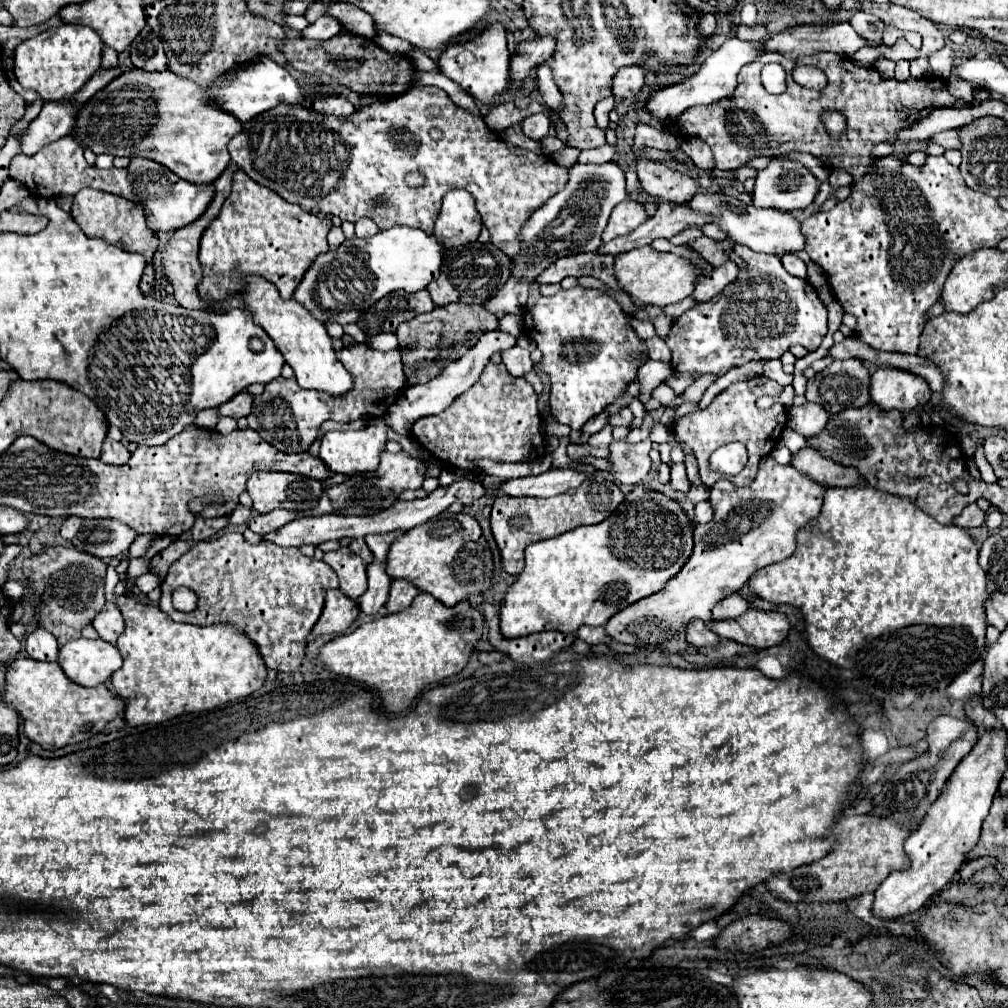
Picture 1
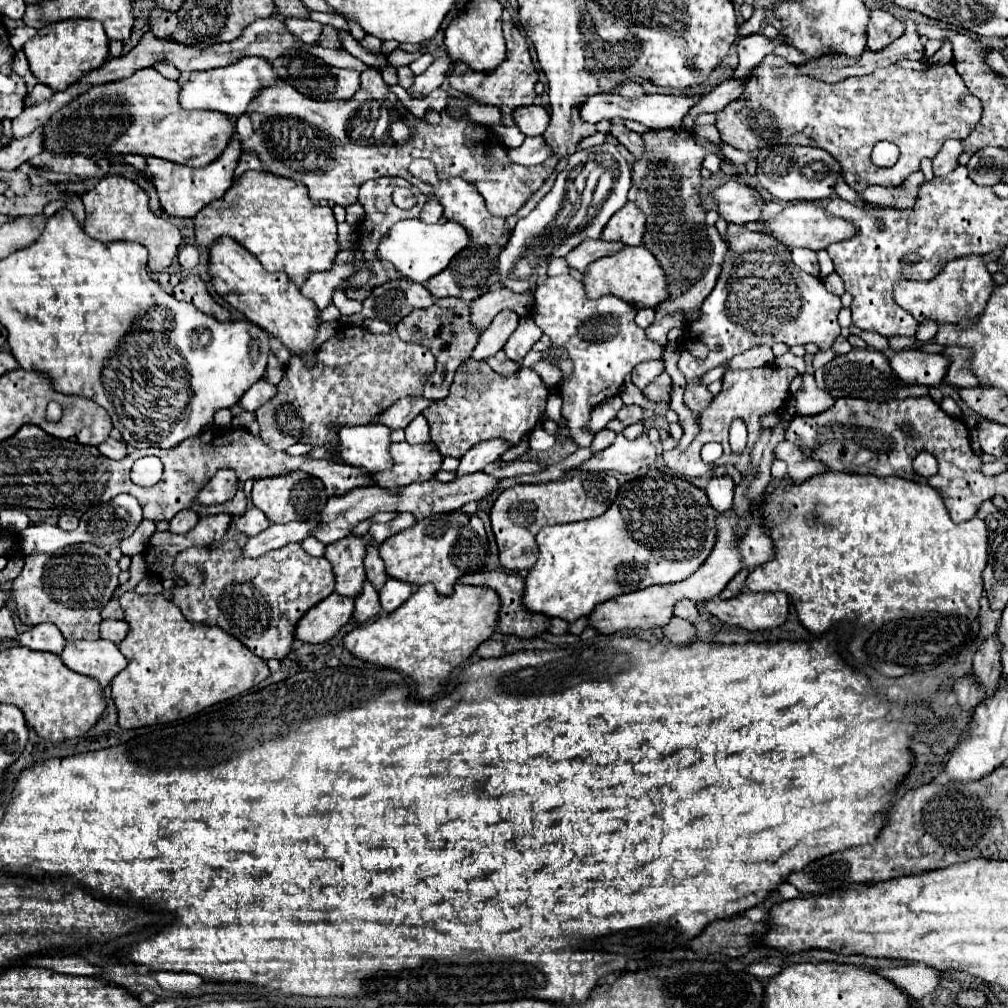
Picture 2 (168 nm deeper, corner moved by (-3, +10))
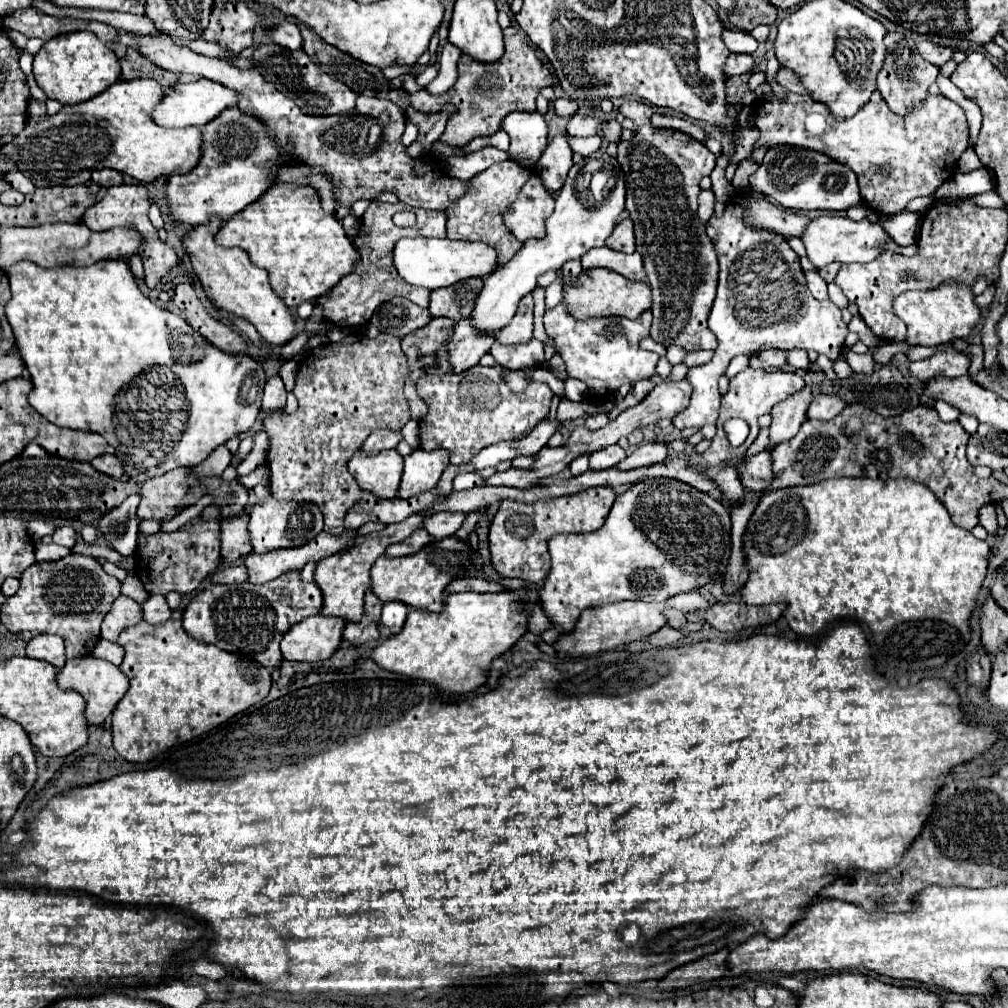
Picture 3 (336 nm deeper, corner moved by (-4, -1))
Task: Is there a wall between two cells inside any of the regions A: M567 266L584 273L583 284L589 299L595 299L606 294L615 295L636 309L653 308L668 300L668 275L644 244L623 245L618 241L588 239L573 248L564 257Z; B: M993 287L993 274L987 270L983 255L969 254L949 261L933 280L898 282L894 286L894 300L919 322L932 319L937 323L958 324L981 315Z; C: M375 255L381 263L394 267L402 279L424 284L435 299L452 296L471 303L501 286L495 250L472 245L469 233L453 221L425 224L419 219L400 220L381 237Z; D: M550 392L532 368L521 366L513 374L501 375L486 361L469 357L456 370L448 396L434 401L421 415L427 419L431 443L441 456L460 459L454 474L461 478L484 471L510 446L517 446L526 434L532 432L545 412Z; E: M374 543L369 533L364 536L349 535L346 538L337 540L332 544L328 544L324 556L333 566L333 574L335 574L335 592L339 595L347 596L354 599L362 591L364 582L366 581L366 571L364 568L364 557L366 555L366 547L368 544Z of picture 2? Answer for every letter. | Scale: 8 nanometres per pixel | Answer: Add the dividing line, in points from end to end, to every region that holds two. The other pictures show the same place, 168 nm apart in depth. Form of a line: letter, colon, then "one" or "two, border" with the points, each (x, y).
A: two, border (624, 245), (611, 255), (595, 259), (586, 268), (585, 272)
B: one
C: two, border (470, 245), (463, 247), (443, 269), (423, 283)
D: two, border (511, 445), (502, 439), (488, 439), (475, 443), (460, 459)
E: one

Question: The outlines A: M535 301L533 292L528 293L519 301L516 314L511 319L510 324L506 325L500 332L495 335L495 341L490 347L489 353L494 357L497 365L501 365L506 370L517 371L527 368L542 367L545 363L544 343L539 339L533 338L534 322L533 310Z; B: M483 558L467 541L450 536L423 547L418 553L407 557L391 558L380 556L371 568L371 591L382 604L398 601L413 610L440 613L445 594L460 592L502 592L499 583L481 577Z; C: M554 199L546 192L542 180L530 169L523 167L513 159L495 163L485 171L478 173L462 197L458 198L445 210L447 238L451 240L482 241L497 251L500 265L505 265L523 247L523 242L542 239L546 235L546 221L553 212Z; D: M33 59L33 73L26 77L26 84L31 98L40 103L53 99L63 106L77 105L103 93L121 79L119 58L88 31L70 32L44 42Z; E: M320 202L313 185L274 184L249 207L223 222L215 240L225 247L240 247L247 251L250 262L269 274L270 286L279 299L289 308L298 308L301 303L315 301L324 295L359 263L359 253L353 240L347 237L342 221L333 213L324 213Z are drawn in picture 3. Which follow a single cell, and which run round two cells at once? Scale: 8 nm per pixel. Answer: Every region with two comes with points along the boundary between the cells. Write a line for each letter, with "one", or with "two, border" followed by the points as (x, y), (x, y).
A: two, border (532, 337), (527, 342), (514, 344), (504, 344), (495, 340)
B: two, border (480, 576), (454, 578), (444, 588), (445, 593)
C: two, border (533, 172), (502, 215), (505, 225), (522, 242)
D: two, border (33, 73), (36, 84), (47, 98)
E: one

